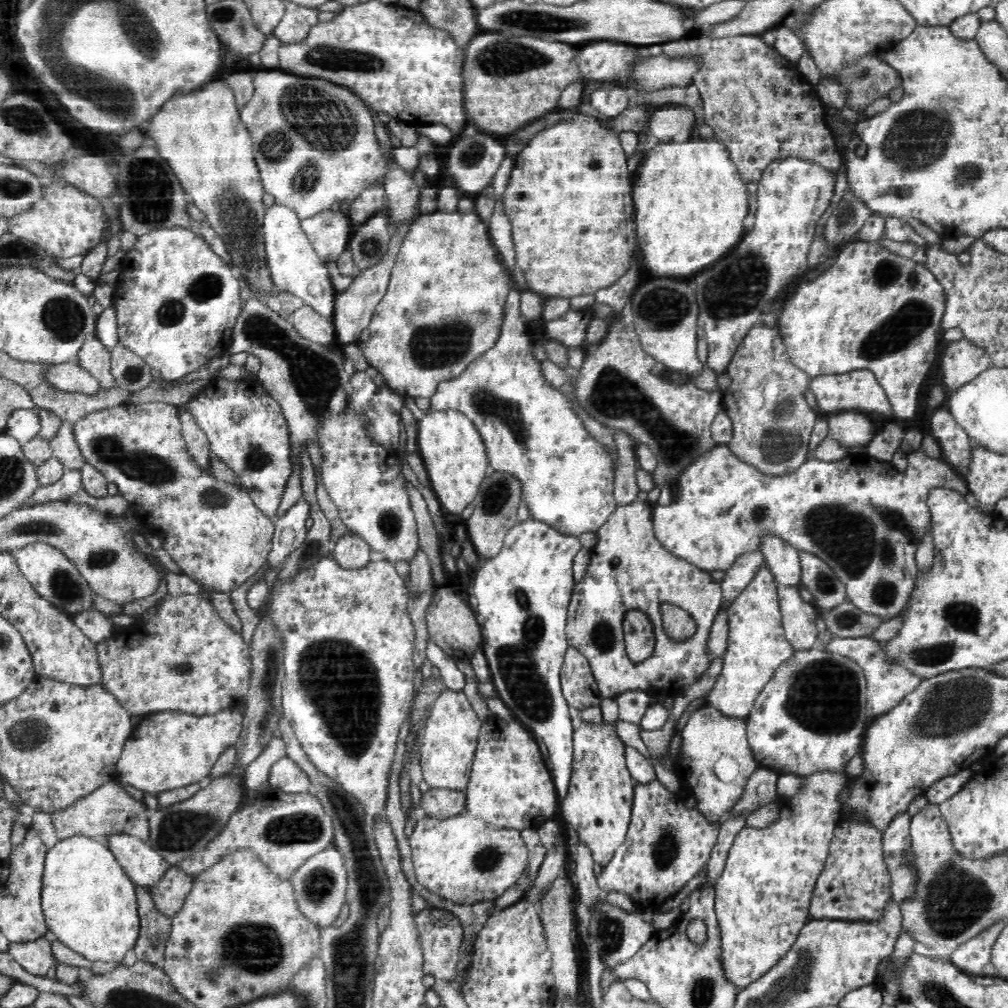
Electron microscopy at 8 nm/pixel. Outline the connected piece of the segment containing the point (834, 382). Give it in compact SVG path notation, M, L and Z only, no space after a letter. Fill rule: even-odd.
M868 369L851 370L842 374L829 374L822 377L811 377L809 389L817 400L821 412L838 412L862 408L864 412L882 412L892 414L892 403L889 402L881 383L876 382L875 374Z

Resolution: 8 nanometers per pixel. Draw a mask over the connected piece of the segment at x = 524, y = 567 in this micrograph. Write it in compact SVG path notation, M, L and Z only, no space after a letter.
M529 518L512 527L506 533L502 550L483 560L475 569L474 586L469 593L475 614L484 618L481 625L483 645L480 649L488 661L497 697L509 708L514 720L525 725L534 736L542 738L547 746L547 765L553 775L559 802L566 796L572 777L574 730L568 713L569 703L561 689L561 666L570 647L565 626L567 608L575 586L572 563L581 547L578 537L562 534L546 522Z

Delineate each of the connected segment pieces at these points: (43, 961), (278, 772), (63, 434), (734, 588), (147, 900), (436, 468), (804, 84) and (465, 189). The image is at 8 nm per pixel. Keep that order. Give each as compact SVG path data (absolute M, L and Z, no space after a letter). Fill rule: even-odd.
M50 936L28 940L28 942L12 942L9 954L24 969L38 976L45 976L55 961L53 944Z
M284 758L272 764L269 774L271 788L277 788L288 793L309 791L311 787L307 774L297 765L297 762Z
M65 419L60 424L58 431L52 435L51 448L53 457L62 462L65 469L80 470L87 464L82 457L81 448L78 447L74 426Z
M760 550L739 556L738 560L726 571L725 578L720 582L723 600L721 609L727 609L731 605L731 602L754 579L759 567L765 564L765 558Z
M135 884L140 936L132 948L138 961L156 964L165 957L166 944L172 932L172 920L156 910L148 889Z
M430 410L419 419L418 452L444 513L461 515L477 498L490 464L485 440L475 423L458 410Z
M740 34L731 35L727 38L700 38L698 48L696 48L693 54L695 60L697 60L697 71L694 74L693 84L696 85L698 92L700 92L702 106L704 107L705 123L713 128L714 137L722 143L723 148L726 148L730 160L734 161L740 178L746 184L749 182L757 183L768 165L774 161L784 160L786 157L796 157L799 158L799 160L810 161L811 164L816 164L826 169L827 172L834 173L834 176L837 175L841 163L840 153L836 146L835 137L826 124L826 109L818 97L815 85L803 78L803 74L797 69L797 65L794 62L784 58L773 46L766 44L763 40L763 35Z
M477 132L474 136L461 133L459 140L444 148L446 150L445 156L448 159L446 162L448 174L464 194L472 193L476 196L483 194L484 188L492 184L498 167L503 164L504 146L500 144L500 140L498 142L492 140L492 136L485 134L485 132Z

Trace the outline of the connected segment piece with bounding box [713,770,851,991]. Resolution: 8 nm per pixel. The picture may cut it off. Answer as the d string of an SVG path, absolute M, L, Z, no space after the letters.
M832 770L802 775L799 790L783 803L778 803L779 814L770 824L766 827L742 827L736 835L713 889L721 931L722 965L726 977L737 984L739 991L759 980L778 963L791 950L802 928L810 921L811 895L828 858L834 829L842 816L843 804L838 802L838 795L849 779L845 772Z

